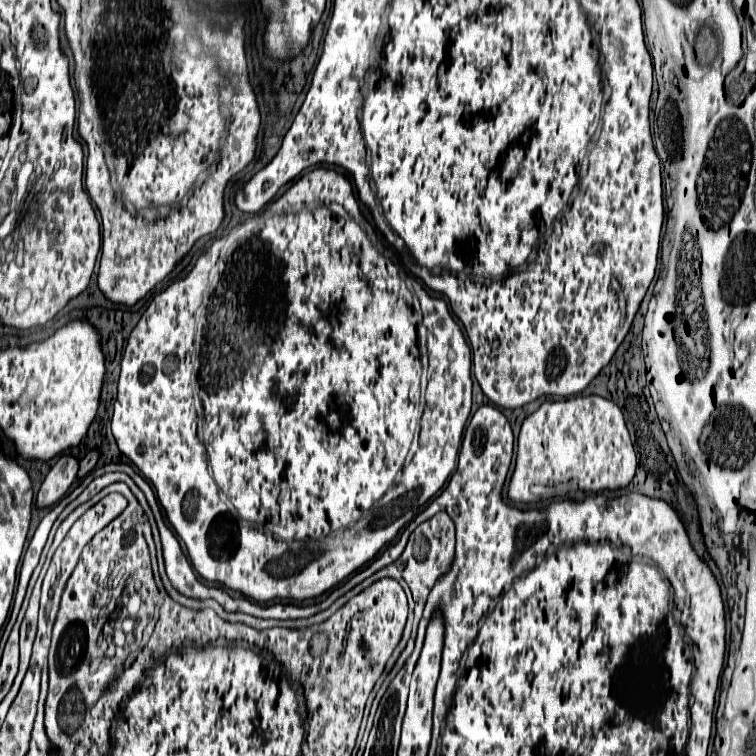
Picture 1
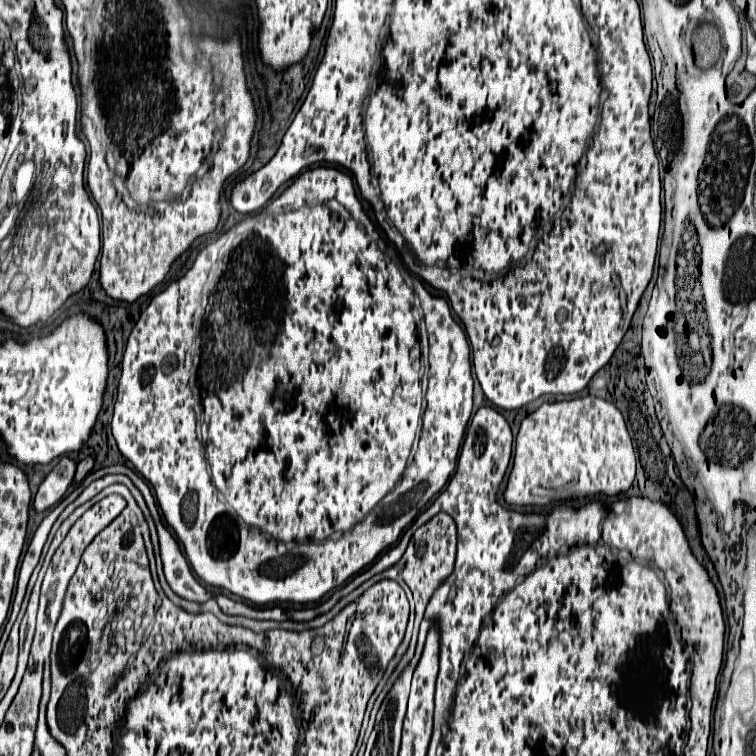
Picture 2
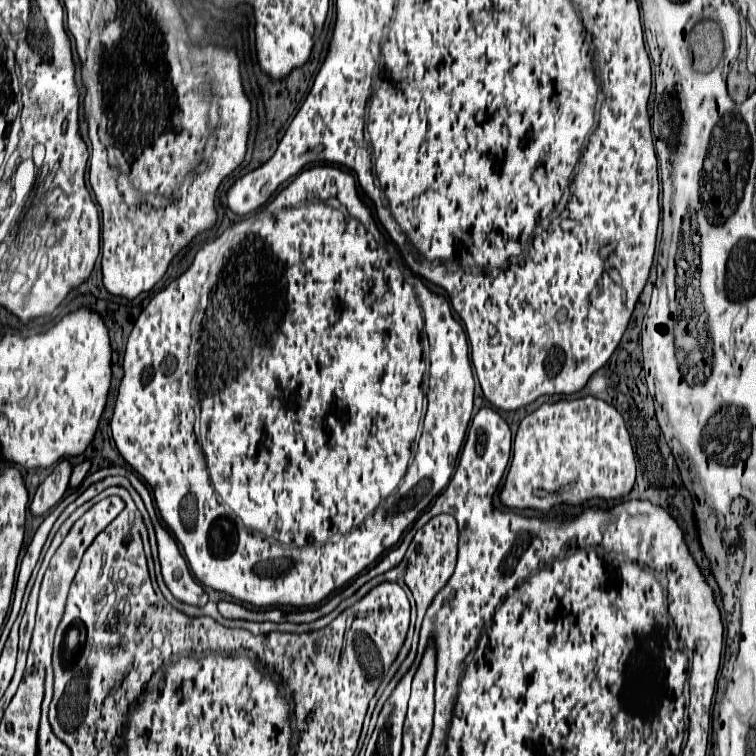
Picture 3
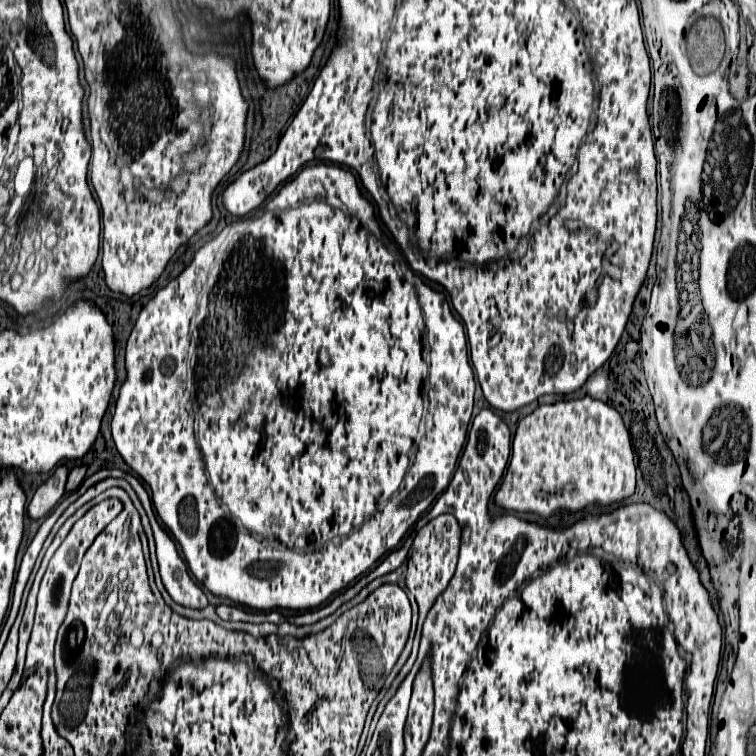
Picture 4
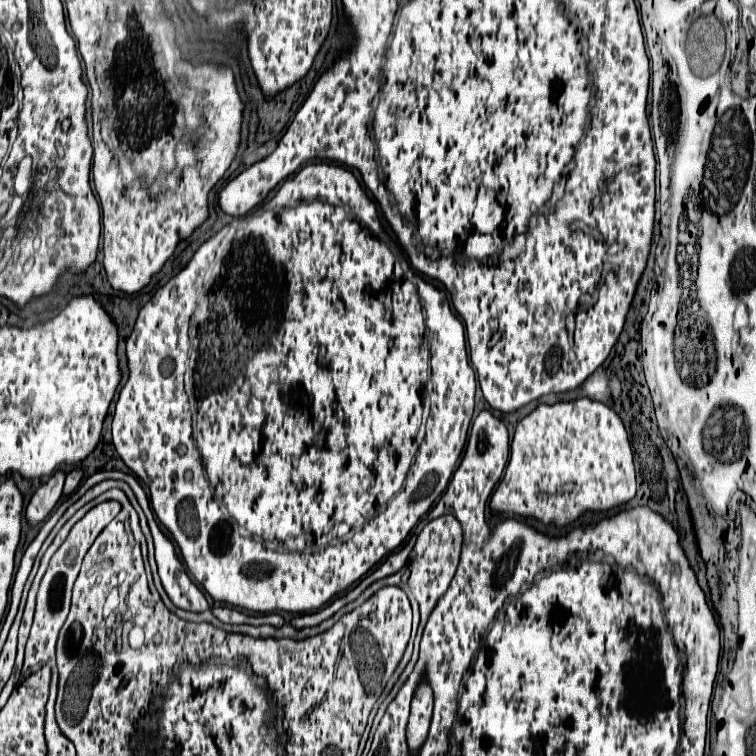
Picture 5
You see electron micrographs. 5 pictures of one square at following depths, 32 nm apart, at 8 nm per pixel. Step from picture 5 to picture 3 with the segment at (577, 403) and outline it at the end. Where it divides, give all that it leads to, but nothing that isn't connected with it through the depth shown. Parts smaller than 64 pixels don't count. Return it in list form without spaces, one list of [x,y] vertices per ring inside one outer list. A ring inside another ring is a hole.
[[[584,396],[584,398],[578,398],[578,400],[560,400],[560,402],[554,402],[554,404],[542,404],[538,410],[534,410],[532,414],[528,414],[522,422],[520,422],[520,428],[518,428],[518,434],[514,438],[514,456],[512,456],[512,466],[510,466],[510,472],[508,472],[508,478],[506,478],[506,484],[500,492],[500,500],[510,506],[510,508],[536,508],[536,510],[550,510],[554,508],[556,504],[582,504],[590,498],[620,498],[620,496],[626,496],[630,494],[632,486],[634,486],[634,478],[636,478],[636,456],[634,456],[634,450],[632,450],[632,440],[628,438],[628,430],[626,430],[626,424],[624,424],[624,418],[622,414],[608,402],[600,400],[600,398],[594,398],[594,396]]]

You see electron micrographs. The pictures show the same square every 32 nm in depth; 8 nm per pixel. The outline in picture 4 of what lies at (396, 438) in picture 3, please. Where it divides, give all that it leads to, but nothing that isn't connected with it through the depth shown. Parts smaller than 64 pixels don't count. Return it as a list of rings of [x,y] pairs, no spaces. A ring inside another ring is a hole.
[[[334,164],[308,166],[286,182],[276,198],[260,208],[260,216],[236,220],[205,243],[178,278],[158,290],[142,308],[128,338],[126,380],[120,386],[112,418],[114,444],[124,462],[150,486],[154,508],[182,546],[184,560],[196,580],[212,594],[224,596],[234,604],[252,610],[318,608],[334,592],[348,588],[384,554],[396,548],[408,528],[412,528],[434,498],[444,492],[456,470],[472,418],[476,386],[466,348],[465,328],[452,316],[444,294],[430,290],[430,286],[410,270],[402,276],[400,266],[394,264],[394,256],[376,236],[372,236],[372,233],[379,235],[381,232],[378,221],[374,205],[362,196],[352,172]],[[404,278],[414,286],[404,282]],[[218,350],[230,350],[230,360],[228,364],[222,362],[222,372],[218,370]],[[220,382],[226,385],[220,387]],[[187,383],[192,383],[192,392],[187,389]],[[195,392],[200,404],[198,438],[193,429]],[[425,413],[424,436],[414,452],[414,442]]]

